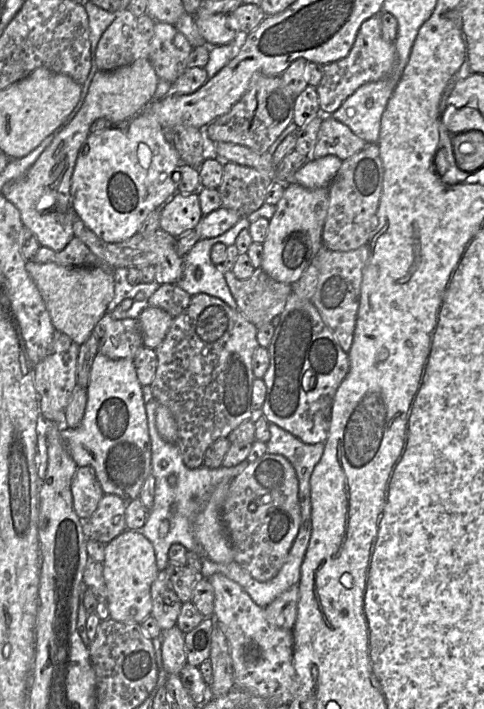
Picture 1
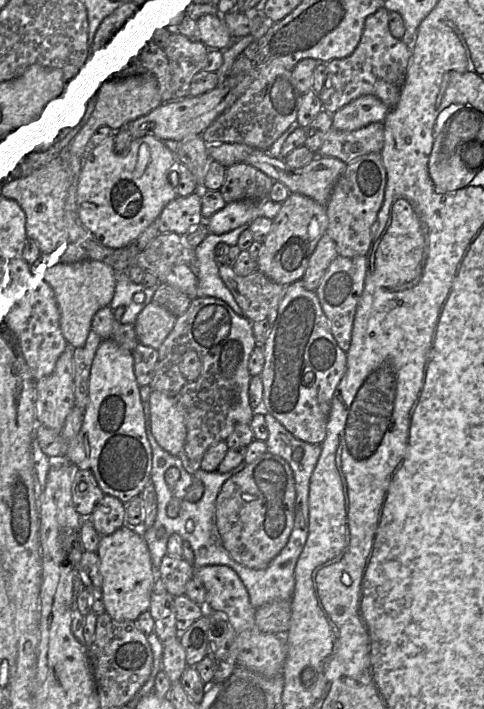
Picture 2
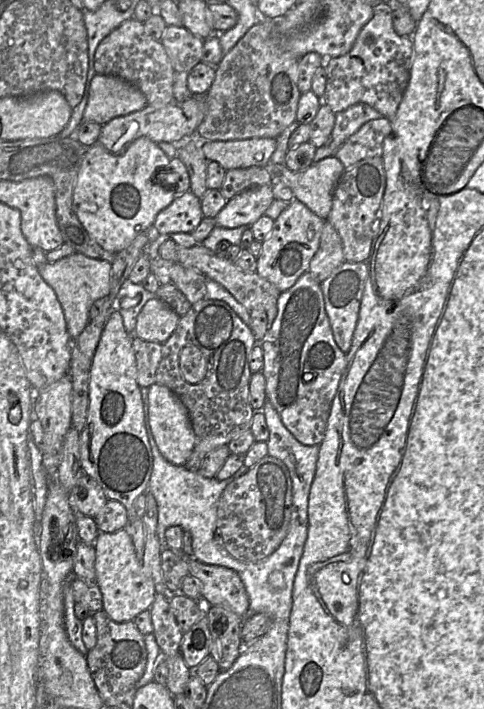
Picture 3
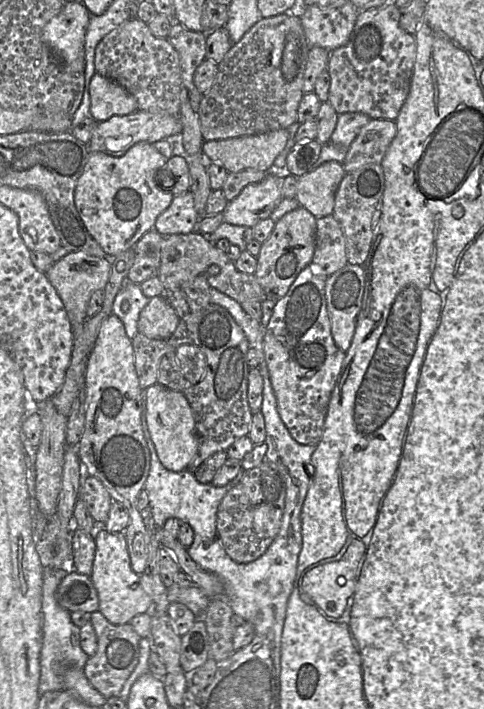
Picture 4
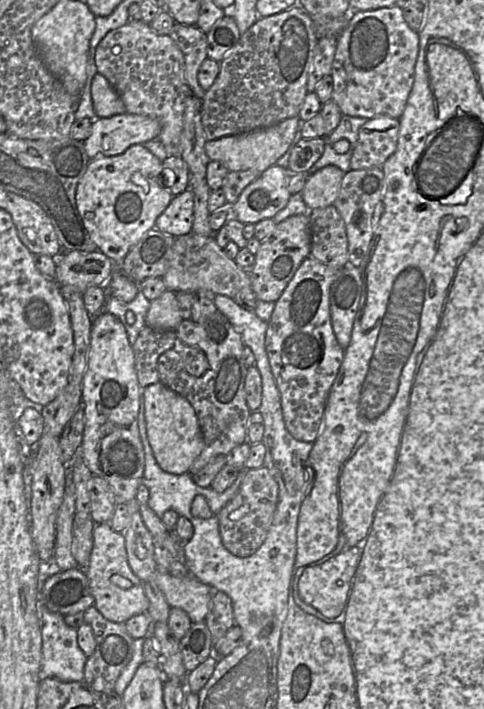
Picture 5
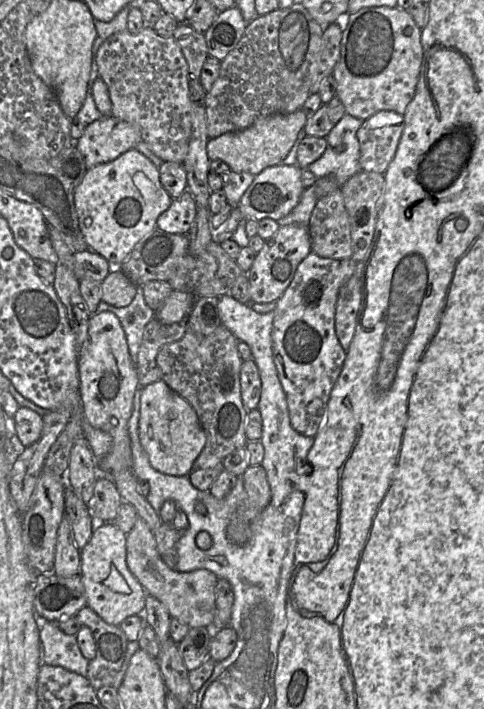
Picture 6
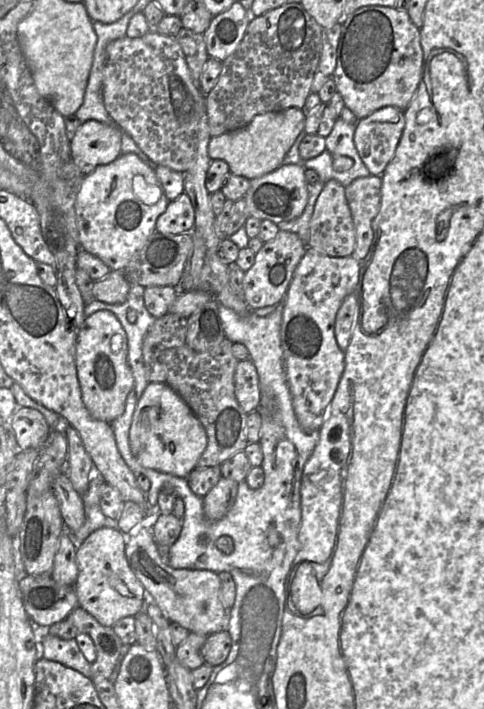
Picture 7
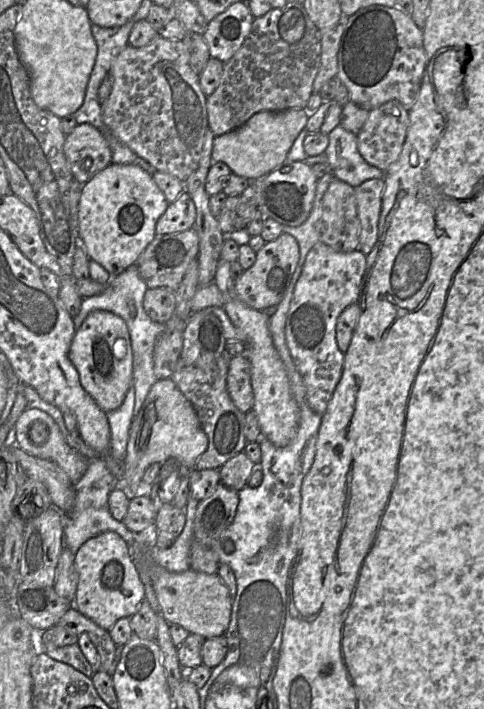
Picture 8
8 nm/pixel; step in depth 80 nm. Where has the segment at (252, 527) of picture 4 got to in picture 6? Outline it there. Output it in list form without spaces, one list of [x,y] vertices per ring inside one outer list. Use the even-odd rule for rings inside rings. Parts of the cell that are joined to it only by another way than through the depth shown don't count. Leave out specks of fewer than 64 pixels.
[[[249,466],[243,477],[244,497],[231,515],[226,528],[227,539],[240,546],[251,539],[254,521],[271,500],[271,489],[263,466]]]

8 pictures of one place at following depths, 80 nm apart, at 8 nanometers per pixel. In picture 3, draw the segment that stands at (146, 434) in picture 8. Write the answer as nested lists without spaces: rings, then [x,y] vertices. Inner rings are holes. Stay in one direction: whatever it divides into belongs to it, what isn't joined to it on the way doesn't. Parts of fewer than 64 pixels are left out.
[[[154,383],[148,391],[149,425],[161,455],[178,466],[186,464],[195,445],[195,434],[188,411],[179,397],[167,387]]]

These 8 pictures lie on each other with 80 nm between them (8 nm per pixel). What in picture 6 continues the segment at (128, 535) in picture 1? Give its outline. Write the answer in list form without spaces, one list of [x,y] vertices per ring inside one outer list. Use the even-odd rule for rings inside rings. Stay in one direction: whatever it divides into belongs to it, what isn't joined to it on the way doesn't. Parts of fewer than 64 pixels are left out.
[[[105,522],[95,529],[89,542],[80,550],[80,577],[84,586],[87,604],[106,623],[119,626],[129,616],[143,615],[147,592],[134,577],[126,562],[126,535],[113,522]]]

